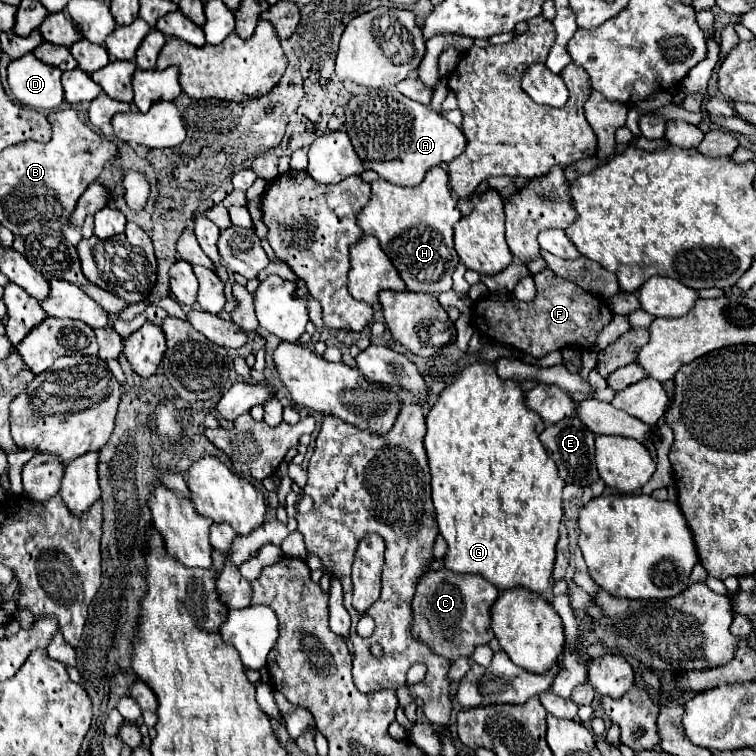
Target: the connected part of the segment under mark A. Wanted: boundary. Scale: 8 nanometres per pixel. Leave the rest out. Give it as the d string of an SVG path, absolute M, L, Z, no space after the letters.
M370 90L352 98L346 106L346 132L366 168L398 186L418 186L428 168L452 162L464 152L466 138L430 106L402 96L398 90Z

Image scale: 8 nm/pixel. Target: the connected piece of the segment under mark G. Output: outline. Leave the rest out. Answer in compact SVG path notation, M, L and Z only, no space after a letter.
M484 362L466 366L454 384L446 386L426 416L426 454L432 476L432 500L440 534L448 542L444 566L452 572L482 574L498 590L524 586L546 592L554 566L554 548L562 520L562 488L556 462L540 442L544 420L526 406L526 394L518 380L500 380L496 367Z

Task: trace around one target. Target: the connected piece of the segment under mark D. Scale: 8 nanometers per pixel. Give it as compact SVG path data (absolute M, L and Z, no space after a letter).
M34 54L12 60L8 66L8 84L12 94L34 110L54 110L64 102L60 84L62 72L42 64Z

